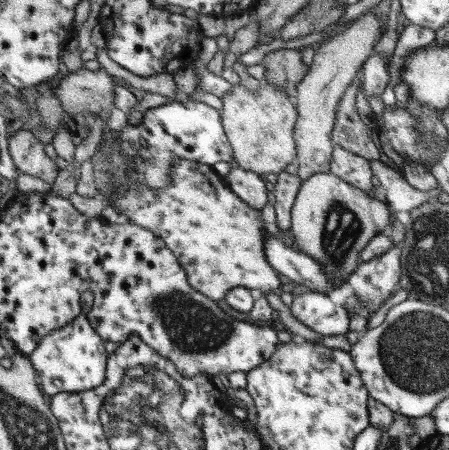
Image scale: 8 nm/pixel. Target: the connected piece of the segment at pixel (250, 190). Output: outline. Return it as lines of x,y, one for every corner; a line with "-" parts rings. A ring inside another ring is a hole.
241,166
229,171
225,177
225,184
256,210
263,209
269,201
265,180
263,181
258,173
245,170

